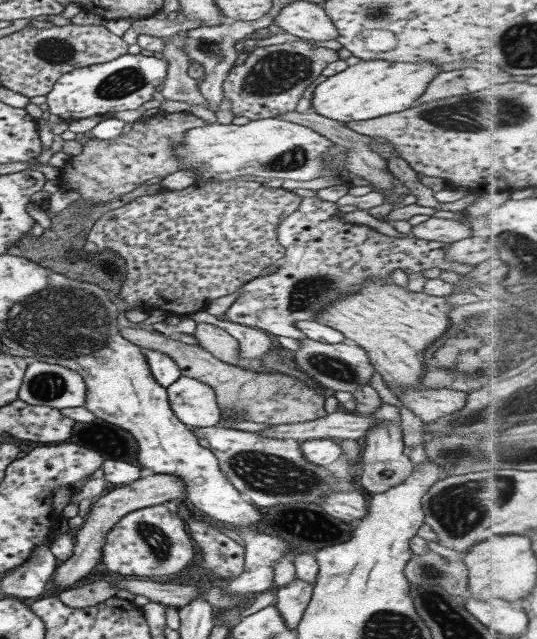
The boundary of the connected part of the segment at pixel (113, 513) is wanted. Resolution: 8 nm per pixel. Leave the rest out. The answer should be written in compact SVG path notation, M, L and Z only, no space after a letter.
M151 474L150 476L139 478L129 485L123 485L122 488L115 488L115 490L111 490L111 492L94 499L84 517L83 523L75 534L72 556L61 565L57 565L55 569L53 574L55 586L57 588L71 586L71 584L83 578L100 561L106 534L122 516L139 508L159 503L165 504L168 500L173 500L181 494L184 495L183 480L179 480L177 476L169 476L167 474Z

